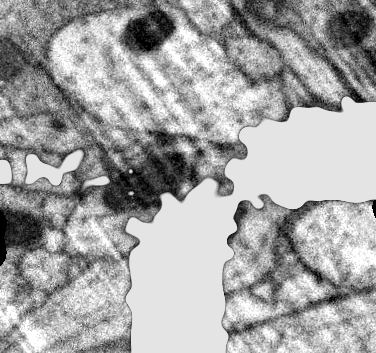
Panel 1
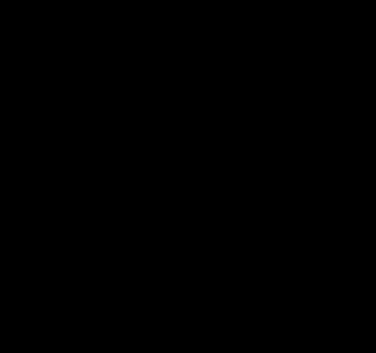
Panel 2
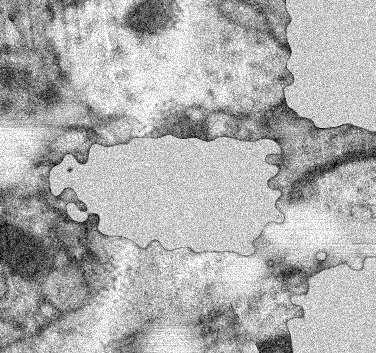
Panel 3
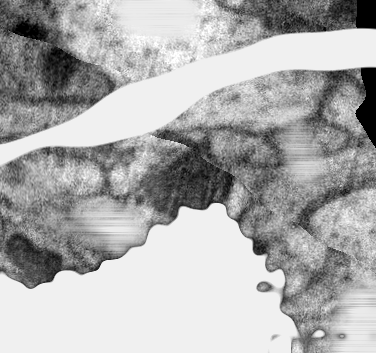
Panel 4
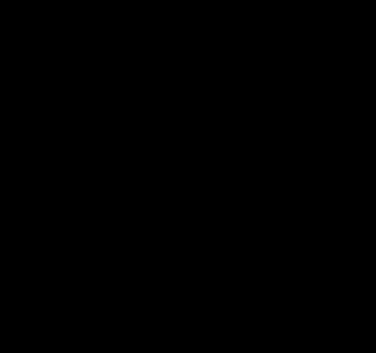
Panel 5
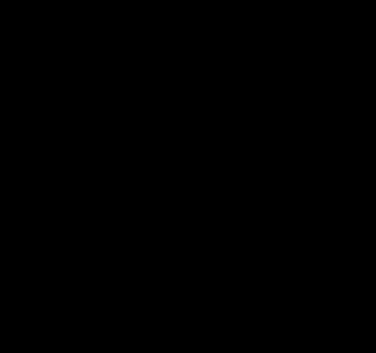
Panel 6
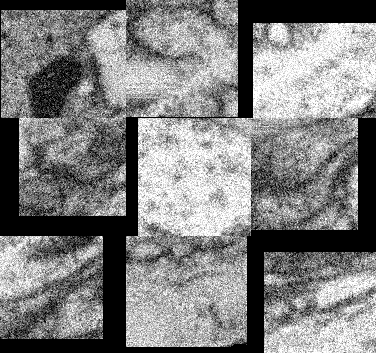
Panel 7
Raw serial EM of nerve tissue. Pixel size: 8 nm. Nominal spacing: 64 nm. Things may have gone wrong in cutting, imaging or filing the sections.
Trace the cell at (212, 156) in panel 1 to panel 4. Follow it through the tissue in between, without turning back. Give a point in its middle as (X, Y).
(225, 148)

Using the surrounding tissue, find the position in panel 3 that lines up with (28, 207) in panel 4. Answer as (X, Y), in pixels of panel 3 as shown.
(14, 194)

